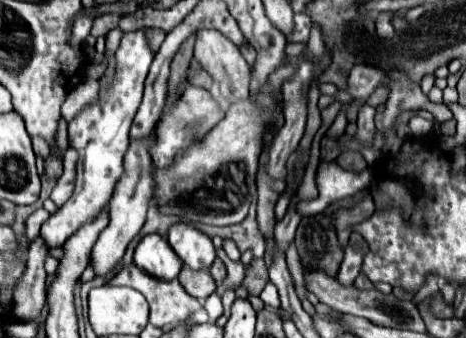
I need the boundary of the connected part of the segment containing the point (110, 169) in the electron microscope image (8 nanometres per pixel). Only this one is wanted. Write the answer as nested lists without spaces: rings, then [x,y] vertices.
[[[145,29],[125,33],[115,57],[117,57],[117,69],[111,89],[101,87],[99,101],[85,107],[69,125],[69,141],[79,151],[77,181],[75,181],[73,197],[41,227],[41,237],[47,241],[49,247],[61,247],[81,225],[97,217],[109,205],[113,187],[123,173],[123,157],[129,145],[129,127],[133,123],[137,107],[141,105],[143,81],[155,57],[155,53],[147,45]]]

